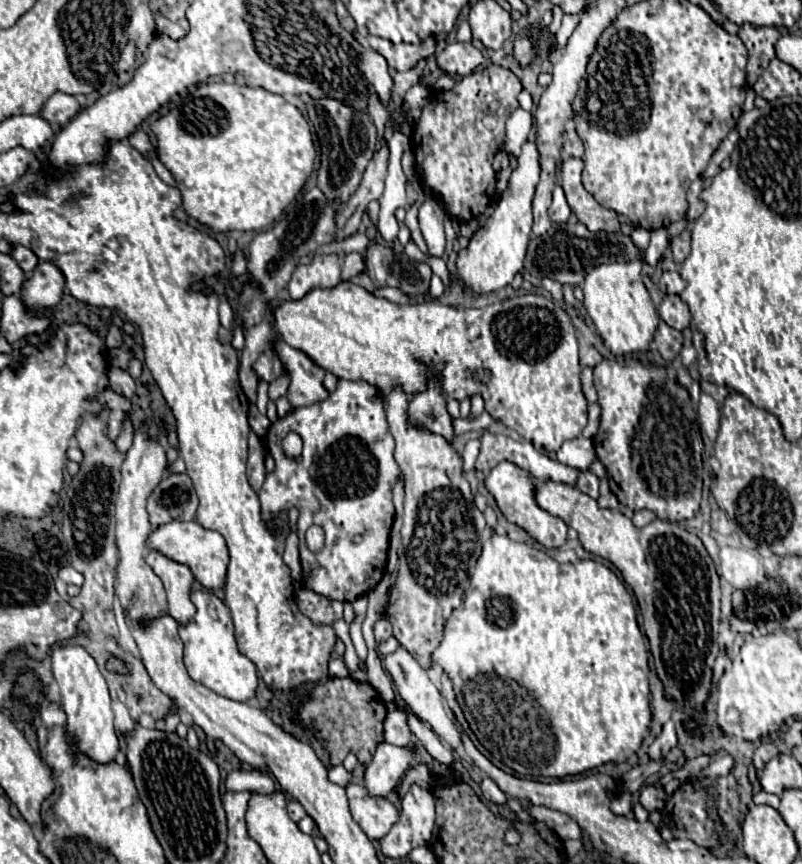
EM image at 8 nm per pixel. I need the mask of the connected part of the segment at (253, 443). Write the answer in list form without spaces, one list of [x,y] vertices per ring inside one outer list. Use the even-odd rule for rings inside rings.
[[[252,433],[250,435],[250,457],[248,457],[248,481],[250,485],[260,491],[262,483],[266,477],[266,469],[264,469],[264,451],[260,445],[260,439]]]

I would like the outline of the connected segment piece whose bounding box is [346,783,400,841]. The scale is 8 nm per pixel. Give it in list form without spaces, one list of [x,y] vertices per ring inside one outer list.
[[[350,783],[346,787],[350,813],[354,821],[362,827],[362,831],[372,841],[382,839],[392,829],[392,825],[400,819],[400,811],[388,799],[376,799],[366,793],[354,793],[354,791],[364,791],[364,787],[356,783]]]

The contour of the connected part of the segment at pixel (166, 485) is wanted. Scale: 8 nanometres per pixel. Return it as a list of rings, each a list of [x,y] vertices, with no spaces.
[[[186,473],[162,479],[158,487],[150,493],[146,503],[152,527],[164,525],[172,519],[192,521],[196,517],[196,507],[198,507],[198,497]]]

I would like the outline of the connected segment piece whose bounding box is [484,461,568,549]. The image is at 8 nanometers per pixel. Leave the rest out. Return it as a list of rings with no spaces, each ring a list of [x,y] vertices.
[[[504,461],[504,463],[498,463],[490,471],[490,475],[486,477],[484,483],[486,483],[486,489],[492,493],[492,497],[496,499],[496,503],[498,503],[500,511],[504,513],[504,517],[510,523],[516,523],[518,527],[522,527],[540,545],[552,549],[552,547],[562,547],[566,543],[566,531],[568,531],[566,523],[560,517],[554,517],[548,511],[544,511],[542,507],[538,507],[538,503],[536,503],[538,481],[526,469]]]

